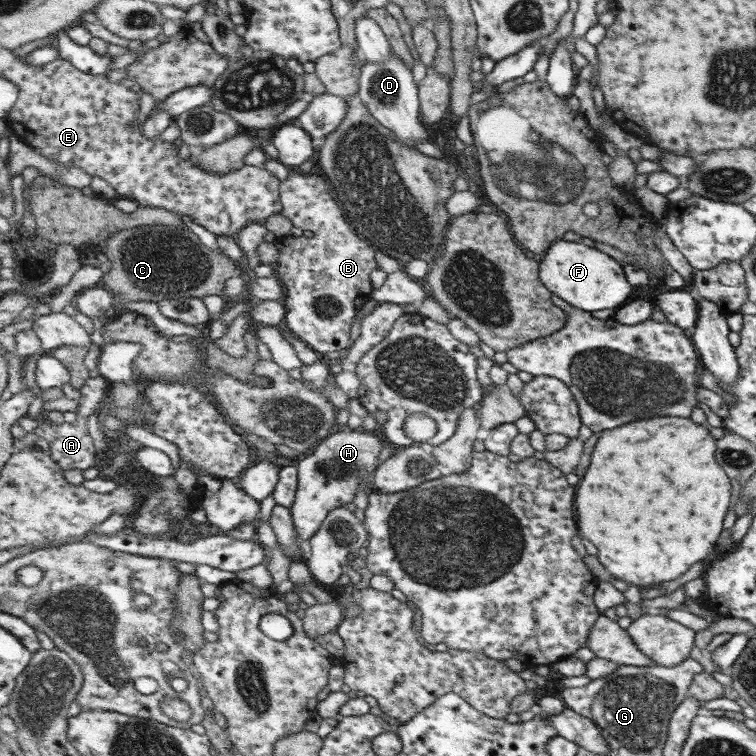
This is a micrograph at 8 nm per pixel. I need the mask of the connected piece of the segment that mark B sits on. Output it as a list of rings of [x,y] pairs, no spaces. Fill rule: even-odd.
[[[298,168],[287,170],[288,176],[281,182],[282,198],[279,199],[283,203],[282,213],[291,219],[295,227],[302,231],[311,231],[315,236],[312,238],[283,236],[275,242],[279,249],[274,265],[276,275],[285,286],[285,297],[282,299],[287,311],[285,322],[289,331],[317,352],[323,352],[324,357],[327,352],[339,352],[347,348],[351,342],[353,320],[374,293],[371,272],[377,268],[377,250],[370,245],[371,242],[349,230],[343,210],[339,202],[333,198],[325,178],[317,174],[303,173]]]

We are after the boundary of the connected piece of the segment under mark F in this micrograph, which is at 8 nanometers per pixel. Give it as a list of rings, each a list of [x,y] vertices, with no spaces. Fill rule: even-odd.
[[[564,239],[552,242],[549,250],[545,252],[545,260],[540,270],[543,270],[541,279],[543,284],[567,300],[569,304],[595,312],[605,308],[617,308],[631,298],[631,284],[627,282],[623,265],[613,260],[606,252],[595,247],[585,246],[585,242],[570,242]]]

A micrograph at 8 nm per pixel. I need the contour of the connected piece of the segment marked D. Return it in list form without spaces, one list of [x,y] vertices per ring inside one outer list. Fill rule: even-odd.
[[[393,50],[386,61],[374,63],[366,60],[366,64],[362,70],[360,98],[375,118],[390,128],[404,145],[413,147],[415,142],[429,141],[429,127],[423,121],[418,84],[400,54]]]

